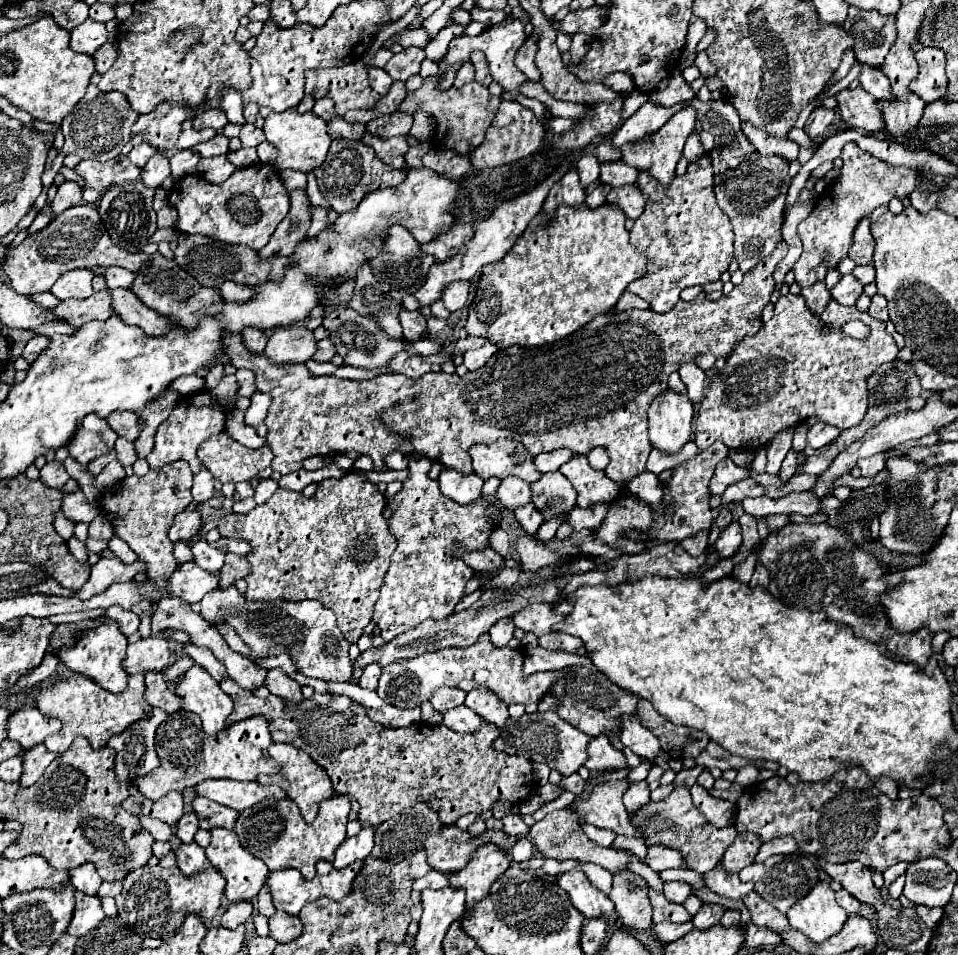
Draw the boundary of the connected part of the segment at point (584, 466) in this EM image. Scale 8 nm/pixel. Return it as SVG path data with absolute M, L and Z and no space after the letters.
M574 455L560 467L560 473L572 483L578 493L578 507L590 507L594 503L610 503L616 499L620 487L606 477L604 471L596 471L588 465L584 455Z

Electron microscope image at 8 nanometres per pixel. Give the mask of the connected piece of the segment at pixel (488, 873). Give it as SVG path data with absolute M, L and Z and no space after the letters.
M484 845L472 855L470 863L462 871L450 875L448 881L450 887L462 887L466 891L466 911L470 911L478 899L486 899L490 887L508 867L510 859L506 851L496 845Z

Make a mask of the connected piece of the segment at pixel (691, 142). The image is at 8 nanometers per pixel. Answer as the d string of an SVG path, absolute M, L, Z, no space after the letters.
M692 133L690 139L686 141L686 147L684 147L684 157L688 161L694 161L698 155L704 155L704 149L702 149L702 143L698 139L698 133Z

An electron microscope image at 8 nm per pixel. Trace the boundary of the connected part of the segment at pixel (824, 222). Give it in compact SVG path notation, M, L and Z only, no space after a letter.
M846 143L840 157L844 161L842 173L824 189L812 213L798 225L798 235L802 239L804 251L792 271L800 287L810 287L816 281L824 281L826 273L830 269L836 269L836 265L844 257L848 257L848 249L854 237L854 227L858 225L858 221L870 215L878 205L888 205L892 197L906 199L914 191L918 191L918 187L922 187L924 191L930 191L930 187L934 187L934 183L922 177L920 171L908 167L892 167L886 161L872 157L856 143Z

